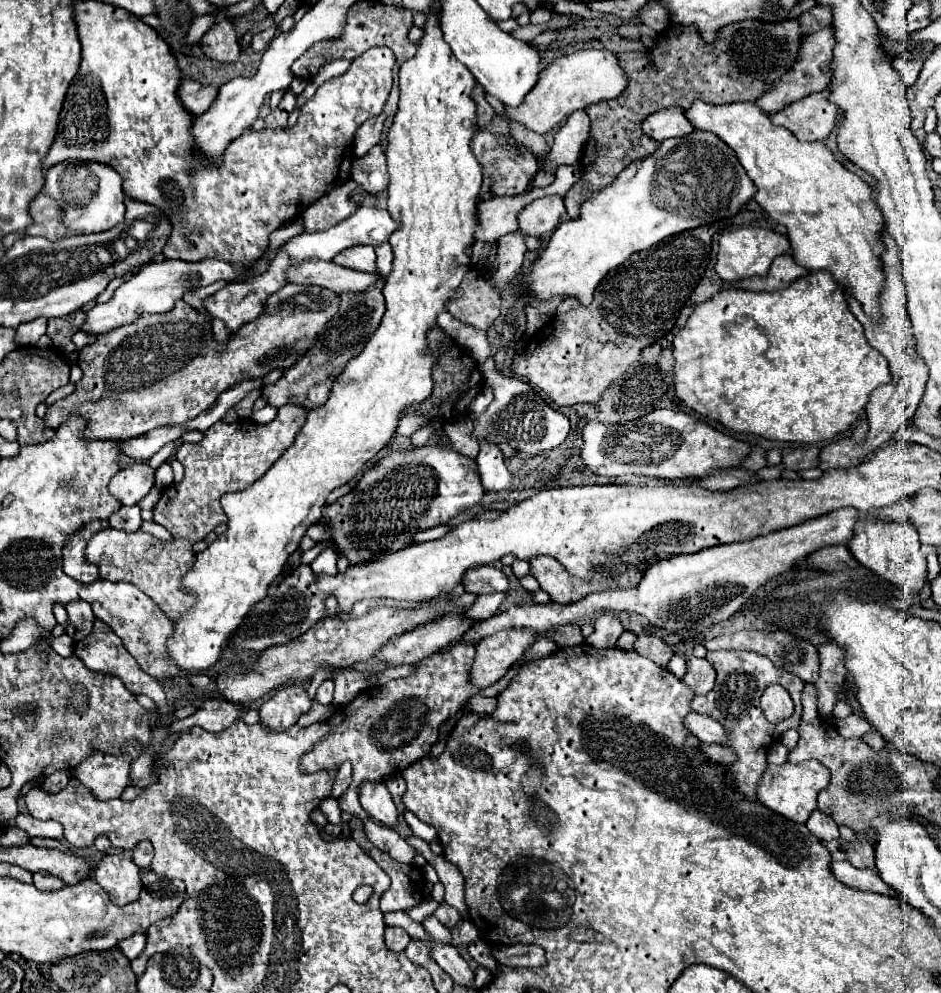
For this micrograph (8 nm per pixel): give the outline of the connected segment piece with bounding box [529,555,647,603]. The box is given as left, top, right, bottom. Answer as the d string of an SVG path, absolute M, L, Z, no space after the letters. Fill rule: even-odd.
M539 555L539 557L533 557L529 559L529 565L531 565L531 575L539 581L541 589L545 593L549 593L551 601L555 603L573 603L573 601L579 601L581 595L587 595L587 593L593 593L593 591L605 591L605 589L623 589L623 587L629 587L629 585L637 585L637 581L641 581L643 577L643 571L647 569L645 563L637 563L635 567L629 567L627 571L623 573L613 573L609 577L609 573L605 573L605 569L597 569L593 573L591 579L581 579L581 577L575 577L575 575L569 575L569 571L553 557L547 557L547 555Z

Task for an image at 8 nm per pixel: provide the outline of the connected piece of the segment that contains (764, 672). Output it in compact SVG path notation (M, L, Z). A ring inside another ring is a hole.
M715 651L715 653L707 653L705 659L717 671L717 681L715 681L715 687L707 695L693 697L691 709L713 717L715 721L719 721L725 727L729 739L723 745L733 749L737 755L737 761L727 765L727 773L733 777L735 787L739 789L739 793L745 799L757 801L757 785L767 769L766 755L769 745L779 741L783 731L795 729L801 721L801 691L803 691L805 683L799 677L795 677L793 673L777 669L767 657L761 657L757 653ZM771 683L783 685L795 703L795 711L793 711L791 719L785 719L781 723L769 723L759 707L759 697L765 691L765 687Z

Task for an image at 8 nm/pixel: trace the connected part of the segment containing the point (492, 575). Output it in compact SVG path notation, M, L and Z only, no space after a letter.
M485 565L485 567L467 569L461 577L461 585L465 587L467 593L485 595L485 593L495 593L495 591L505 591L509 581L499 569Z

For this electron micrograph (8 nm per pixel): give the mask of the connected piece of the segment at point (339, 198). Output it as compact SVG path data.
M347 181L335 189L331 189L327 195L317 199L313 205L309 205L303 213L305 231L325 231L343 219L347 219L359 205L351 201L351 193L359 189L357 183Z

